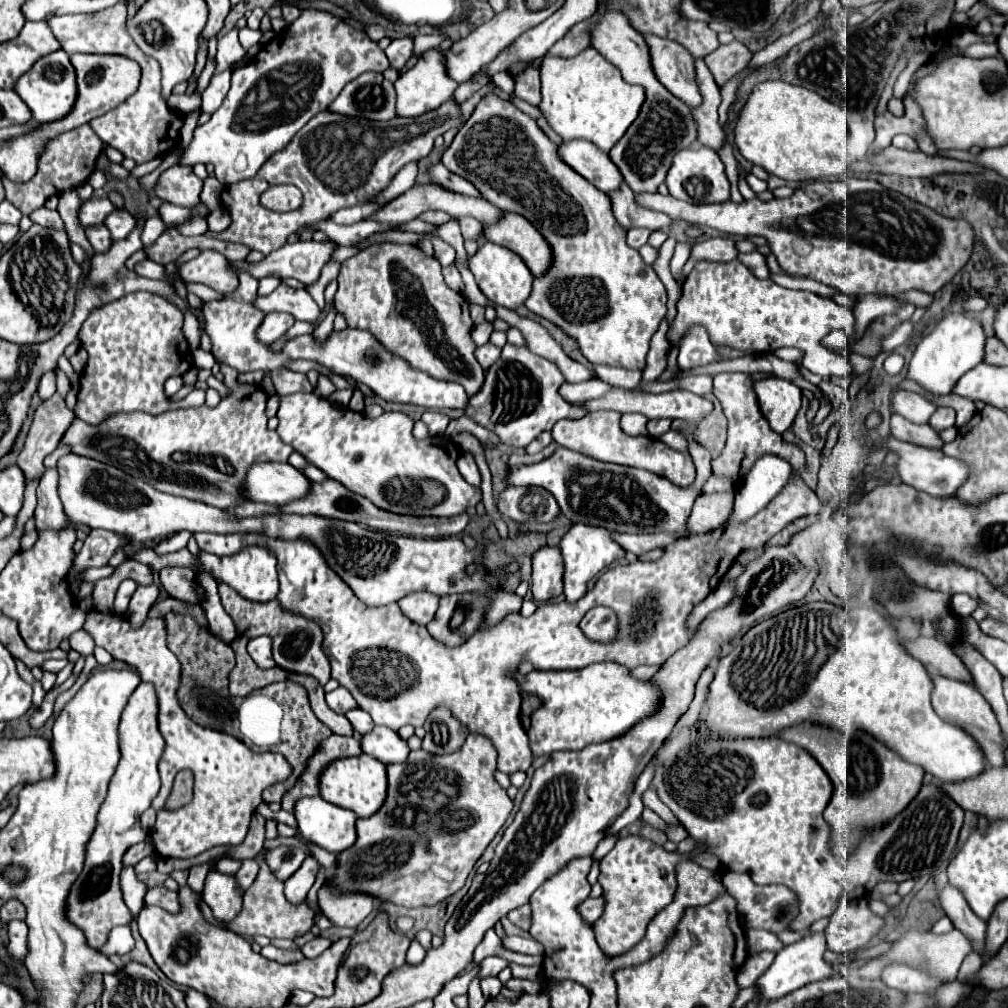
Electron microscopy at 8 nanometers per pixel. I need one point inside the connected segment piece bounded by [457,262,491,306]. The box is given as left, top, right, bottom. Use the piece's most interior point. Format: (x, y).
(472, 293)

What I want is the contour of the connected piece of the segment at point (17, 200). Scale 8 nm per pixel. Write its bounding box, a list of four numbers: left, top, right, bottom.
[3,124,101,216]

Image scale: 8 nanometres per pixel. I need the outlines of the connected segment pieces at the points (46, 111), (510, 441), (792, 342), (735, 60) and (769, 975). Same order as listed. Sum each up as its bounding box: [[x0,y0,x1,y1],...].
[[15,50,77,124],[469,344,585,448],[669,260,853,378],[705,42,753,86],[757,932,833,1000]]

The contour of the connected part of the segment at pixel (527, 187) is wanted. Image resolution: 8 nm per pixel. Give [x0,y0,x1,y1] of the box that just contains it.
[441,92,668,370]

